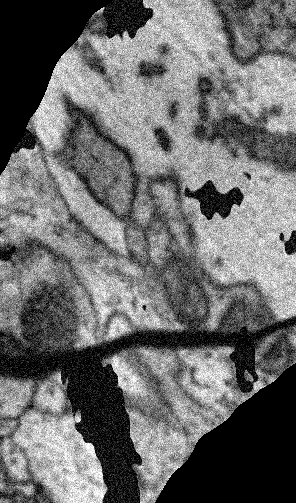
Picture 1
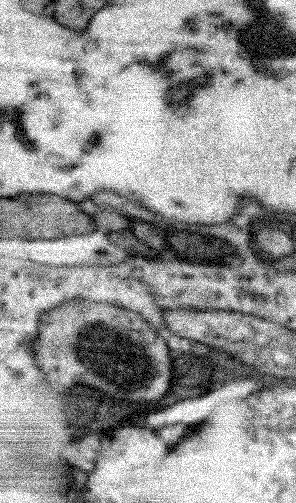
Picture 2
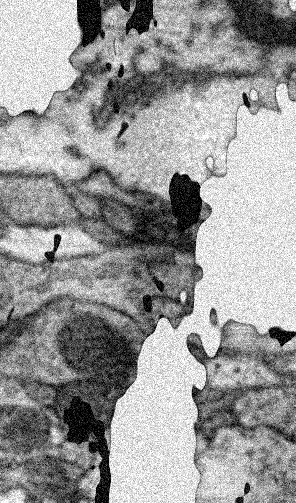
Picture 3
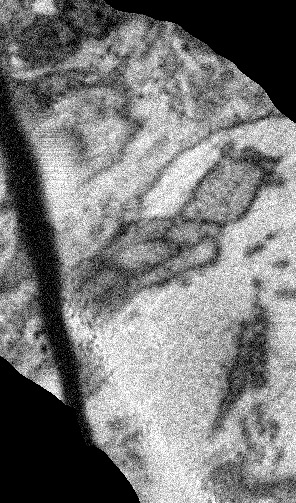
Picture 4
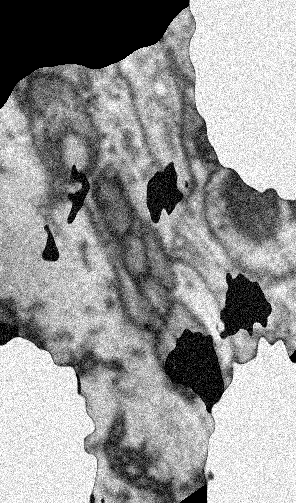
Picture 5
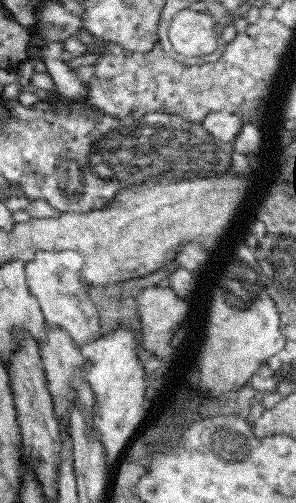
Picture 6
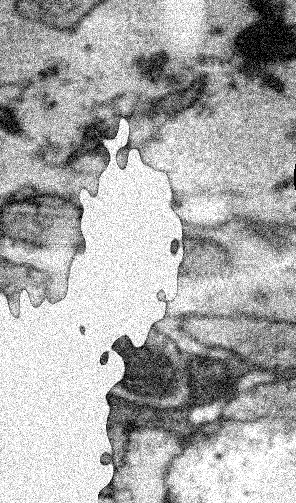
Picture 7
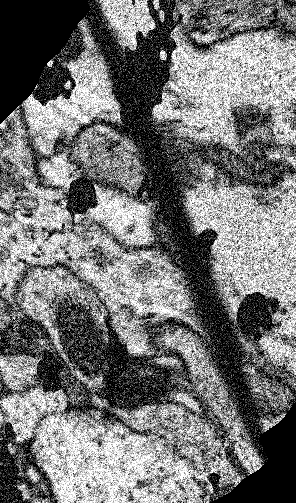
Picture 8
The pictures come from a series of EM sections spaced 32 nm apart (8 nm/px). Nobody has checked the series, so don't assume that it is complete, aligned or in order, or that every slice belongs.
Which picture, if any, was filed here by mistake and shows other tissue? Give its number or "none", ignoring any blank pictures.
6

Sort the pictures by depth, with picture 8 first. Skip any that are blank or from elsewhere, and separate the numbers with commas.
8, 7, 5, 2, 4, 1, 3

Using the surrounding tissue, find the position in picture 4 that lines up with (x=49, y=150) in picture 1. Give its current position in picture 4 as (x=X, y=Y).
(x=234, y=134)

